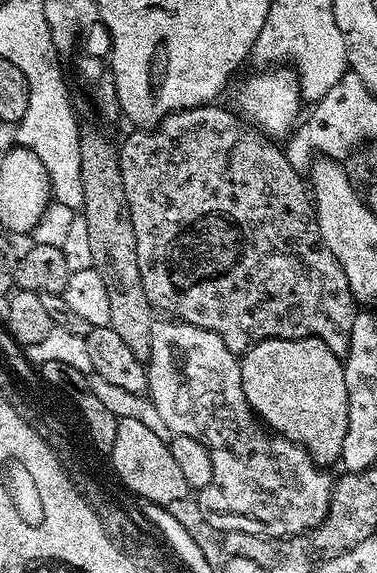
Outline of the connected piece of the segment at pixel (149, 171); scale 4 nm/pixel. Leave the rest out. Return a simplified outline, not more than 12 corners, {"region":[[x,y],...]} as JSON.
{"region":[[235,110],[119,144],[155,310],[226,349],[358,304],[305,176]]}

